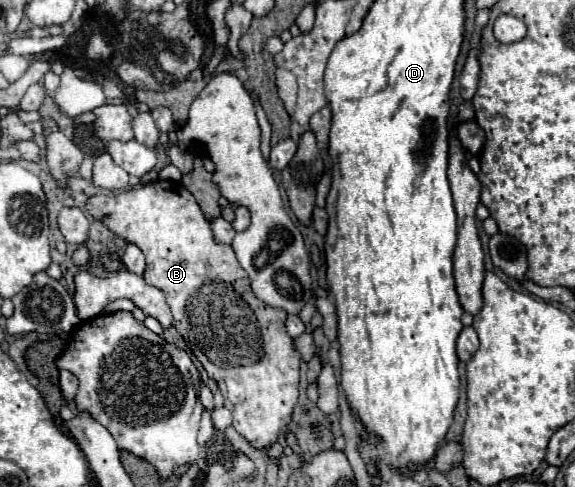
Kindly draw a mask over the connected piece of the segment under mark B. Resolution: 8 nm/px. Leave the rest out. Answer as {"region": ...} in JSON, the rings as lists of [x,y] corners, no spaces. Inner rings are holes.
{"region":[[[156,180],[144,186],[136,186],[134,190],[120,192],[116,196],[104,196],[104,194],[92,196],[86,202],[86,212],[96,220],[104,222],[114,234],[122,236],[126,242],[136,244],[144,252],[146,256],[144,280],[166,294],[168,306],[172,308],[174,314],[174,328],[182,334],[194,356],[202,362],[208,376],[218,382],[218,388],[226,400],[224,406],[234,416],[236,432],[242,438],[246,438],[248,444],[256,450],[272,446],[272,430],[274,430],[274,442],[278,442],[282,430],[290,424],[294,406],[298,402],[298,370],[300,370],[300,356],[294,350],[294,342],[284,326],[286,312],[282,308],[272,308],[254,296],[248,274],[238,264],[234,250],[230,246],[222,246],[212,240],[210,224],[202,214],[198,202],[194,200],[194,196],[180,182]]]}

